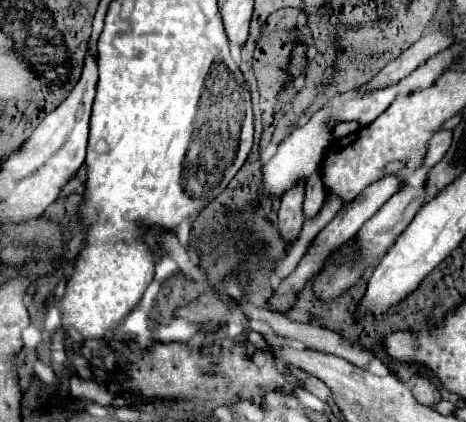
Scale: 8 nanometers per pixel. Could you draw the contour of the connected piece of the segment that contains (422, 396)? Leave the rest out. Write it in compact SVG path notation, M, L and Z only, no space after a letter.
M416 374L416 376L414 376L412 394L414 394L414 398L416 398L420 404L424 404L424 406L430 406L432 402L440 400L440 392L438 392L434 380L432 380L430 376L426 376L426 374Z

